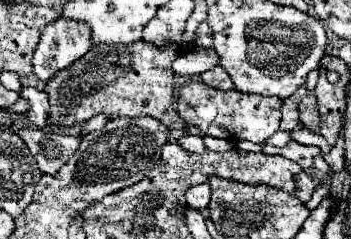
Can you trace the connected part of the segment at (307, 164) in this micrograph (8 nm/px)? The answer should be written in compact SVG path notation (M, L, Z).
M290 142L286 148L280 148L280 156L298 162L306 172L312 168L312 158L318 156L322 150L318 146L302 146L298 142Z

